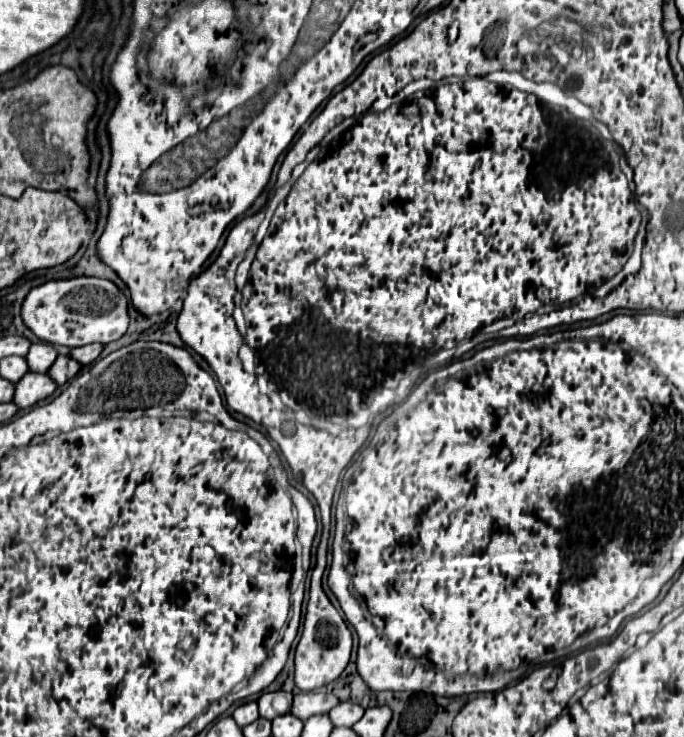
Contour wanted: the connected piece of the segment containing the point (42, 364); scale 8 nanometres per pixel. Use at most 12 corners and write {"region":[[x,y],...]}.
{"region":[[33,344],[29,370],[47,372],[59,352],[51,344]]}

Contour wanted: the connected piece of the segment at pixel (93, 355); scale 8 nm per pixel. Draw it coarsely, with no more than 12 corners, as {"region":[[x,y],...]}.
{"region":[[87,344],[71,350],[81,364],[91,364],[99,358],[105,344]]}

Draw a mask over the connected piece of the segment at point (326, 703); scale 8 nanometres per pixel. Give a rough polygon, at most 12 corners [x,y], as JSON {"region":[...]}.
{"region":[[299,692],[291,714],[307,720],[327,714],[339,698],[331,692]]}

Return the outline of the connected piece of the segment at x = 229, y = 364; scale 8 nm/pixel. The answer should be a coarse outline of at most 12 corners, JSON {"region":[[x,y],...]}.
{"region":[[261,214],[231,228],[191,282],[177,332],[207,360],[229,408],[261,422],[271,402],[241,366],[235,270]]}

